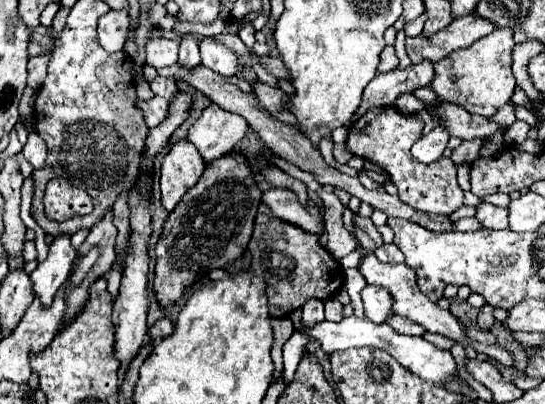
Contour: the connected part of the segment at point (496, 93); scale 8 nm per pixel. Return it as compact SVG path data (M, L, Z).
M505 27L475 41L469 49L455 51L449 59L435 63L435 79L431 81L431 89L445 103L459 105L475 115L493 117L497 109L511 99L515 89L515 77L511 73L513 45L513 31Z

